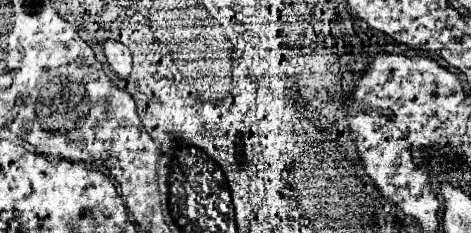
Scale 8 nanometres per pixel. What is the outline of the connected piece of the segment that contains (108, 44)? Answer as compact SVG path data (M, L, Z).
M112 39L104 41L102 47L104 47L104 55L106 55L110 67L120 77L126 77L130 73L130 69L132 69L132 53L130 53L130 49L126 45L122 45L120 41L112 41Z

